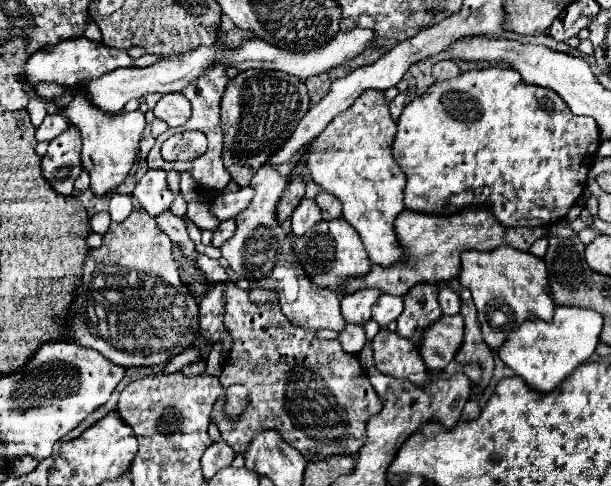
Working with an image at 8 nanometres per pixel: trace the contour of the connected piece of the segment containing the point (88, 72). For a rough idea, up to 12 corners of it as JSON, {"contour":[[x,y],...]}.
{"contour":[[86,37],[26,61],[32,85],[78,85],[134,65],[128,51]]}

